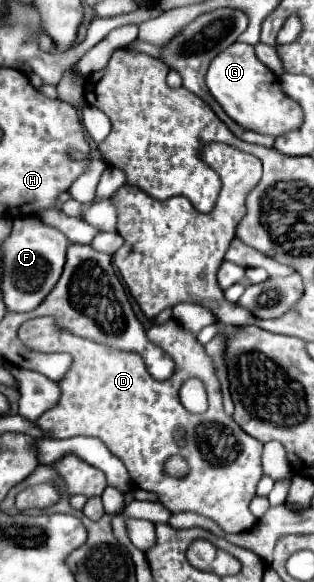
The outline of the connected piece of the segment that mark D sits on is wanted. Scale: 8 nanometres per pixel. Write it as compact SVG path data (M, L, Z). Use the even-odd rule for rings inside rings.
M51 317L23 323L19 339L31 350L41 349L43 353L61 351L73 357L67 375L57 381L61 389L57 405L47 409L35 423L51 439L77 435L99 437L107 449L123 461L133 485L155 493L171 513L193 511L207 515L227 533L249 531L255 525L257 519L249 511L249 501L253 499L255 487L263 475L263 443L247 435L235 419L223 411L213 365L203 347L195 345L195 335L191 331L183 329L173 319L163 325L153 325L147 331L147 339L167 351L175 361L175 373L167 381L155 381L147 373L139 353L115 351L107 345L59 331ZM195 359L205 359L205 369L195 369ZM189 377L201 379L207 387L209 409L203 415L191 415L179 403L177 391ZM179 441L185 441L187 445L181 447ZM173 455L181 455L189 463L191 473L183 477L167 475L165 463Z

